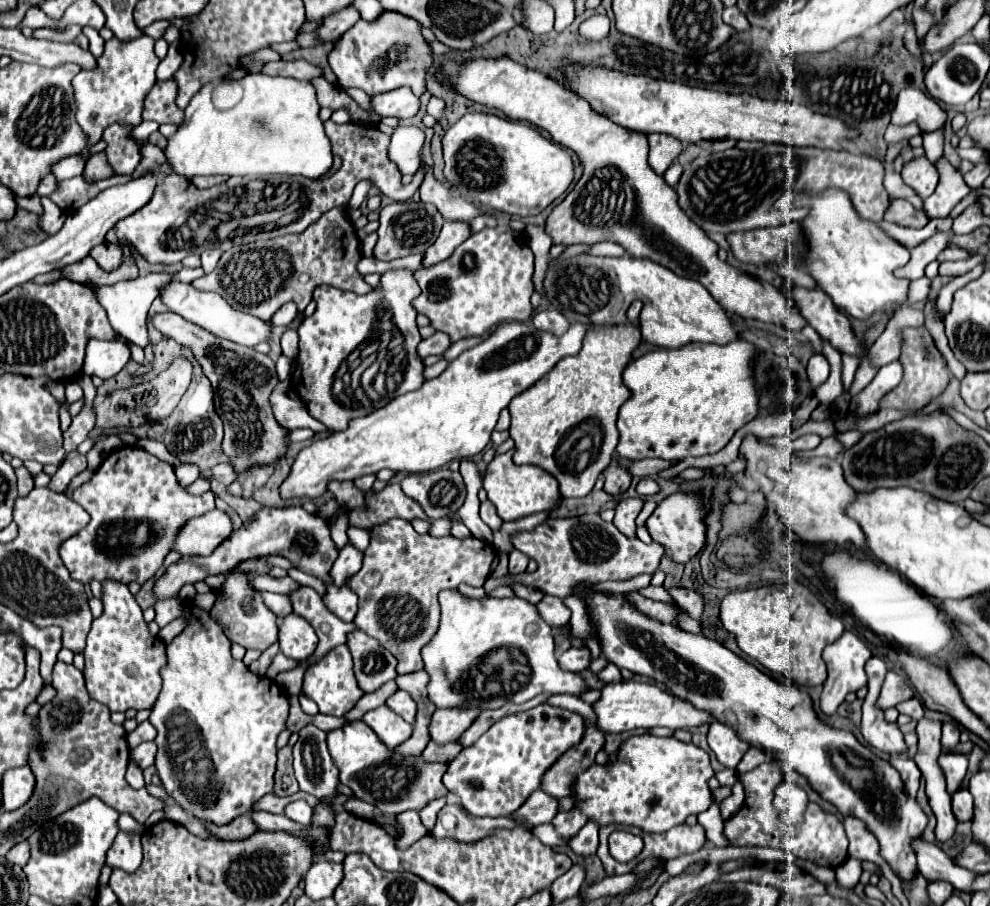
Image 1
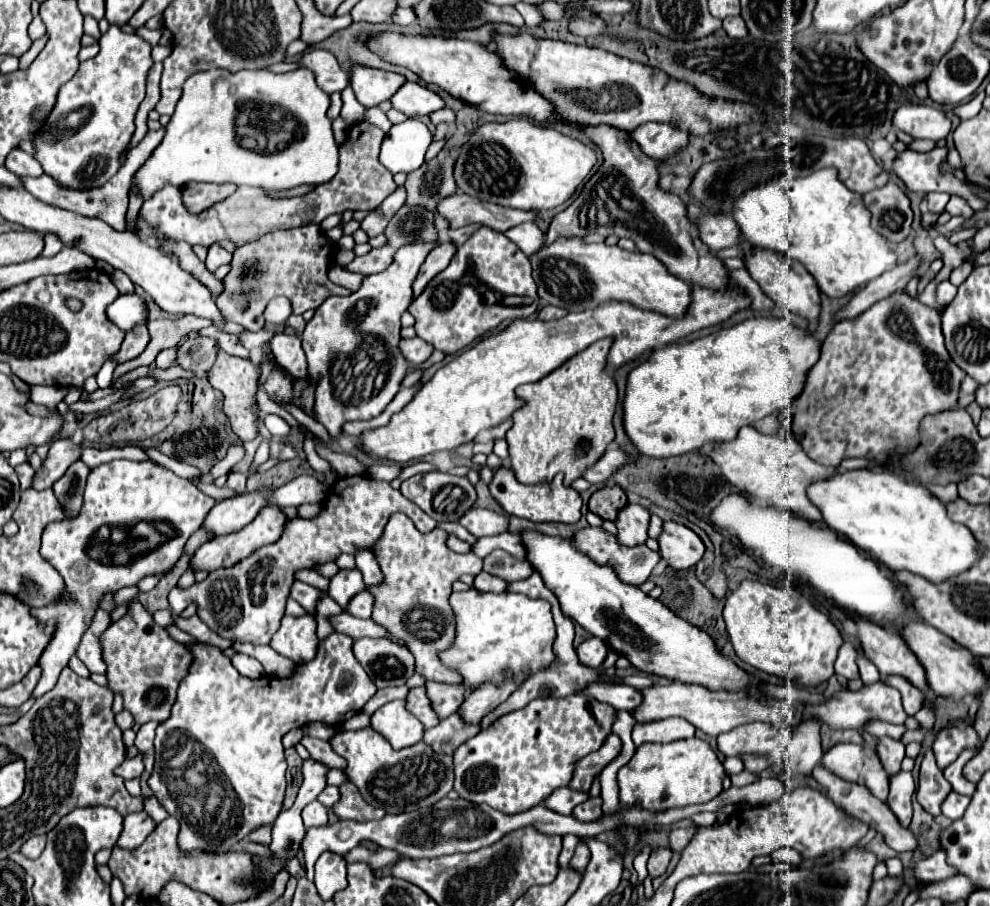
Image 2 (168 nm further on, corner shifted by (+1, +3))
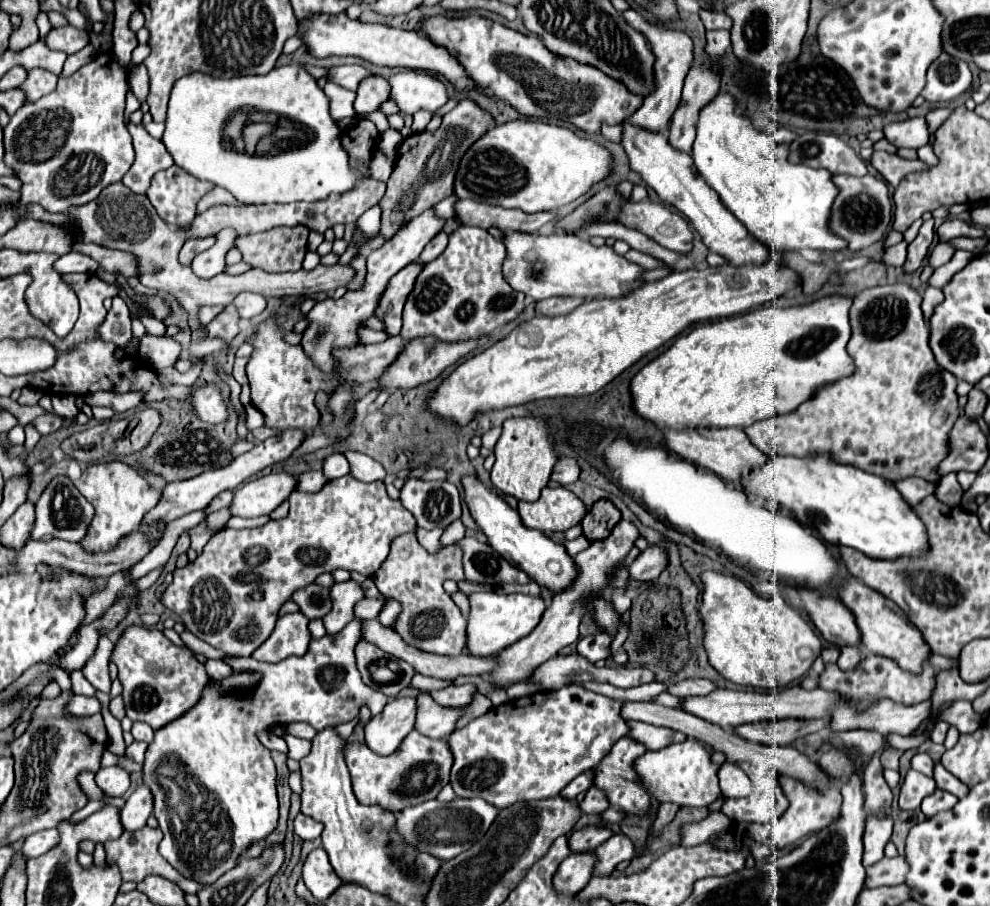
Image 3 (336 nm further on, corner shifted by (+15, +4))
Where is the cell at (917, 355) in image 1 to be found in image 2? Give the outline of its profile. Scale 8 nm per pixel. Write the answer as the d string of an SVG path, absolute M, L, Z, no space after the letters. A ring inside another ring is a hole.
M897 290L893 292L891 296L883 298L881 302L873 304L867 312L863 312L859 318L855 320L845 320L845 322L839 322L827 336L825 344L823 344L823 352L821 352L821 358L819 362L811 368L809 376L807 376L807 384L805 384L805 390L801 392L799 398L795 398L795 402L785 408L781 412L781 422L783 422L783 436L785 438L791 438L795 442L801 444L803 452L813 460L813 462L819 462L821 466L831 466L831 468L837 468L841 464L843 458L887 458L887 456L893 456L893 454L909 454L911 450L915 450L915 446L919 446L921 442L921 434L919 434L919 426L921 426L921 420L929 414L939 414L943 410L951 410L957 400L959 400L959 386L961 386L961 380L965 378L965 372L951 360L945 344L943 344L943 332L941 332L941 314L931 308L931 306L925 306L921 304L917 298L909 296L905 290Z

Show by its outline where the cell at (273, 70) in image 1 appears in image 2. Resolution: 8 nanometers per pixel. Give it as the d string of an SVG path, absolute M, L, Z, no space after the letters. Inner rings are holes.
M309 50L301 58L303 68L309 68L315 72L317 84L323 92L333 94L341 92L349 86L349 72L345 72L335 56L327 50Z

